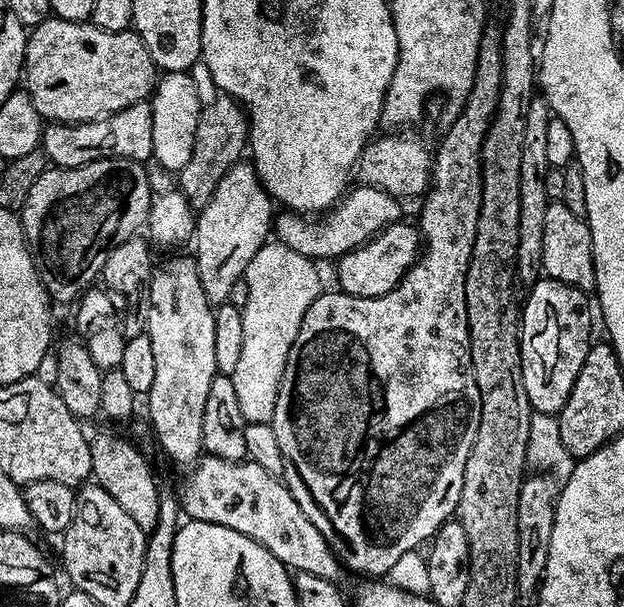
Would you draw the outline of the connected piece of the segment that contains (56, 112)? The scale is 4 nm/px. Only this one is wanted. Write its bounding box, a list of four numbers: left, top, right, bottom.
[23,16,155,123]

